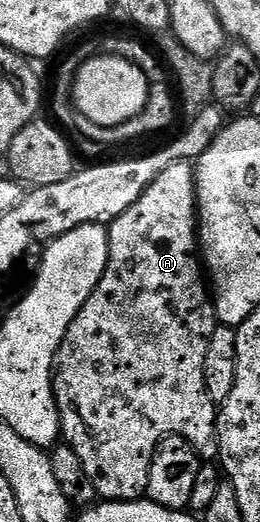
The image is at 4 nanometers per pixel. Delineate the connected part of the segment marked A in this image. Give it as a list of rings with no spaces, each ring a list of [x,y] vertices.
[[[178,161],[157,179],[121,215],[116,221],[111,222],[107,235],[109,243],[109,255],[107,266],[85,307],[73,319],[69,331],[65,331],[65,339],[59,348],[59,354],[55,357],[55,402],[61,415],[62,440],[77,453],[81,464],[89,479],[93,481],[98,496],[103,501],[137,501],[147,492],[149,483],[149,471],[151,460],[155,458],[155,448],[165,437],[176,435],[189,435],[192,445],[196,446],[200,454],[211,455],[219,452],[219,435],[217,432],[217,402],[209,395],[205,387],[205,351],[207,350],[207,339],[213,335],[216,327],[215,303],[212,294],[209,292],[208,282],[205,280],[204,270],[201,268],[201,257],[197,252],[197,198],[195,196],[195,170],[192,162]]]

